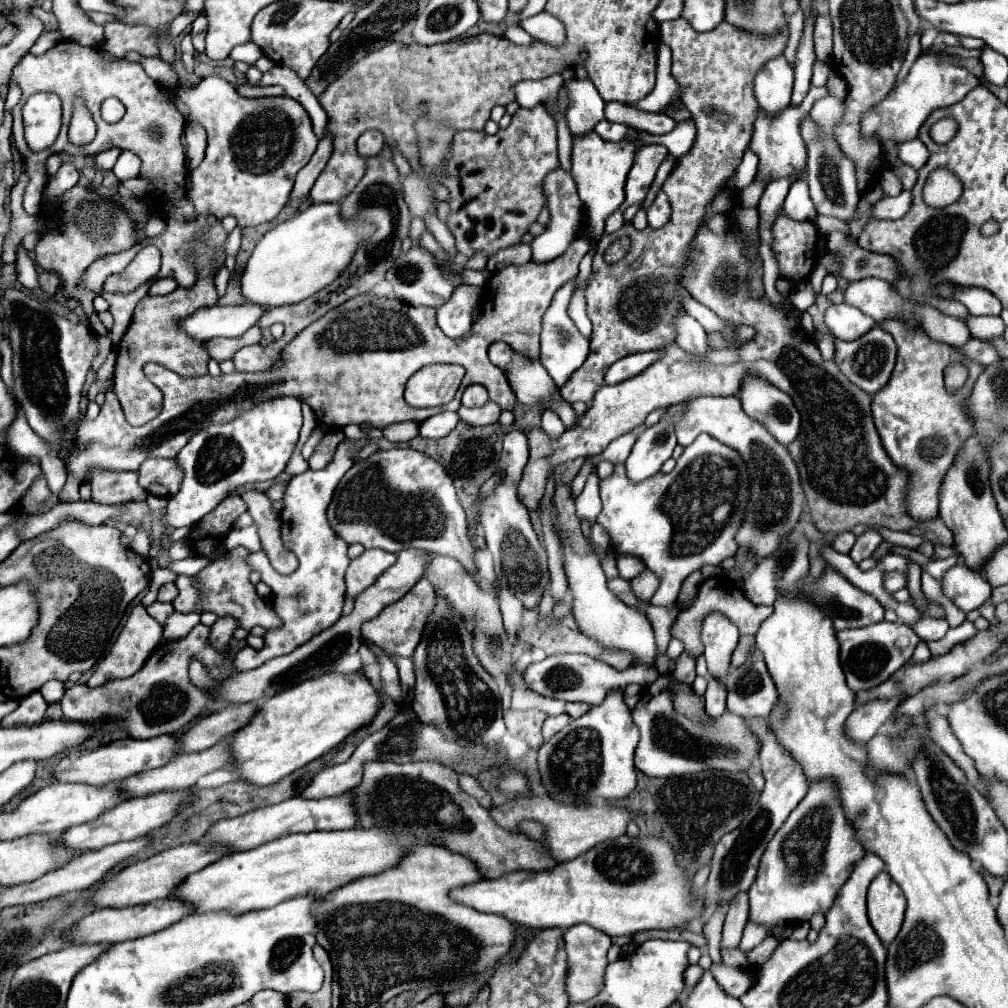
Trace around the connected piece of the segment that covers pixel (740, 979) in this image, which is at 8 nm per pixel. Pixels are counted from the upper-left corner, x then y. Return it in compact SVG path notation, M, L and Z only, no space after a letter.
M713 962L709 968L715 976L715 980L725 988L727 994L731 996L743 996L751 986L753 986L753 978L747 970L739 970L739 968L731 968L725 966L723 962Z

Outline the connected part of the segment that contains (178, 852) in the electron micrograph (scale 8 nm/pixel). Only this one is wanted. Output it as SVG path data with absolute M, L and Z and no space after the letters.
M191 842L183 846L169 848L165 852L159 852L147 860L139 860L127 868L123 868L119 874L111 876L93 896L95 906L105 908L123 908L123 904L147 904L147 900L165 900L175 892L175 888L193 872L203 870L205 866L221 860L223 856L231 854L233 850L223 844L201 844Z

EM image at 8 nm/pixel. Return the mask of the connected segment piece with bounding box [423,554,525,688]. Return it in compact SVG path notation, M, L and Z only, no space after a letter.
M431 554L431 560L429 560L423 576L433 584L433 588L441 596L445 596L449 600L449 604L453 606L455 612L459 612L459 616L463 616L465 620L473 620L473 624L475 624L473 648L475 648L475 654L477 654L479 662L483 664L483 668L487 668L487 672L491 672L491 676L505 674L515 684L515 688L525 688L523 678L519 674L513 674L513 644L509 644L507 632L503 630L497 598L491 592L485 592L479 586L477 578L471 576L455 558L449 558L449 556Z

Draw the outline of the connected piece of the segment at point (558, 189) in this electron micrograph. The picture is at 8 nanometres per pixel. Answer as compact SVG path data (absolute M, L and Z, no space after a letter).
M561 166L545 176L545 180L543 180L543 196L547 200L547 208L551 212L551 220L545 226L545 232L535 236L531 240L531 244L529 244L533 262L547 262L547 260L553 260L555 256L561 256L567 250L567 244L579 234L581 218L583 218L583 204L581 204L579 194L577 194L575 180Z

